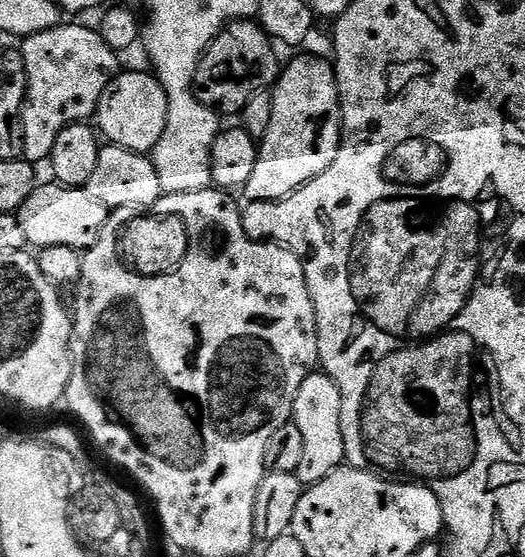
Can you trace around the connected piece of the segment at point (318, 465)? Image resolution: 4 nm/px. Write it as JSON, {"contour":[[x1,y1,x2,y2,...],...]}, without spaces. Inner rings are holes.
{"contour":[[322,371,307,374,305,383,301,383,301,391,297,391,293,424,301,431,305,442,305,459,301,459,297,476,299,482,310,487,335,472,345,461,345,443,341,435,341,391,332,377]]}

